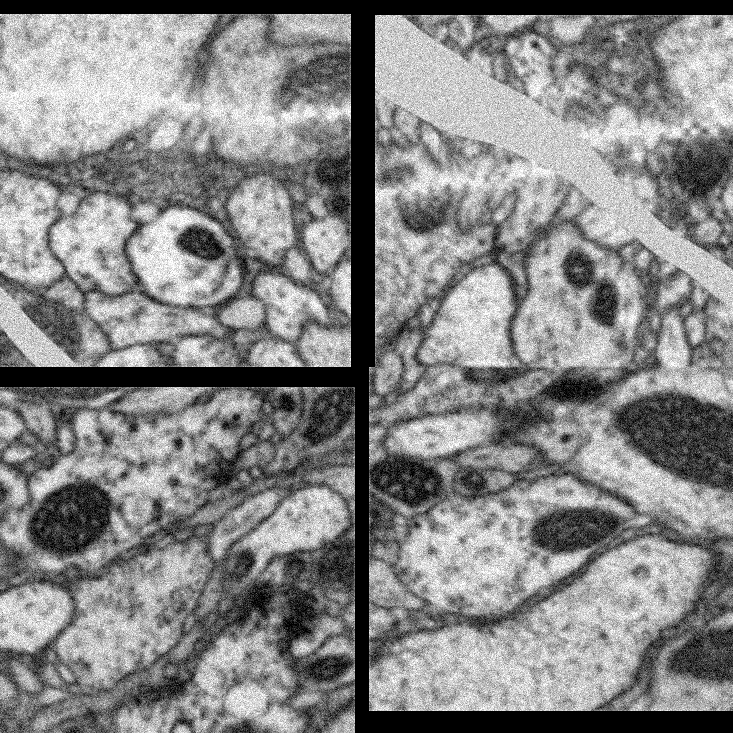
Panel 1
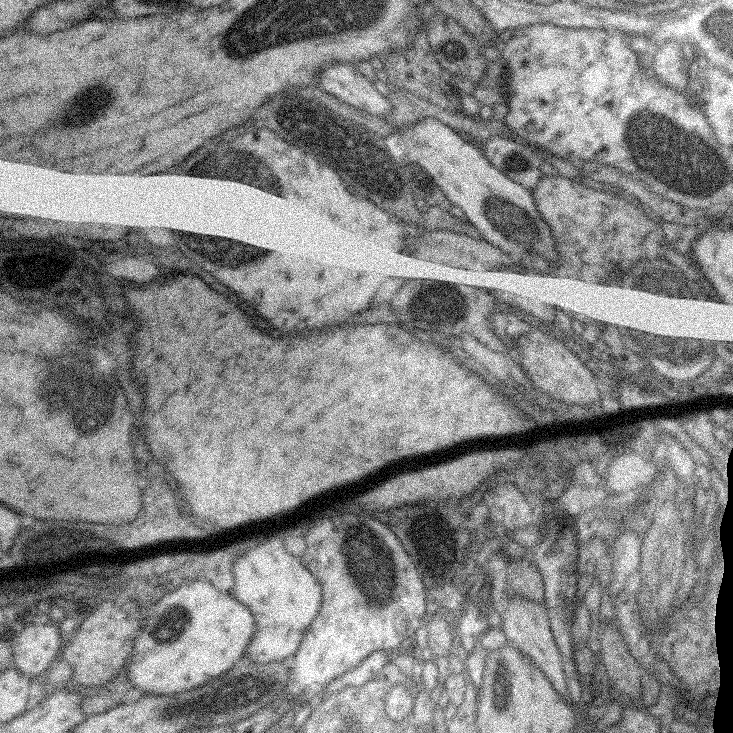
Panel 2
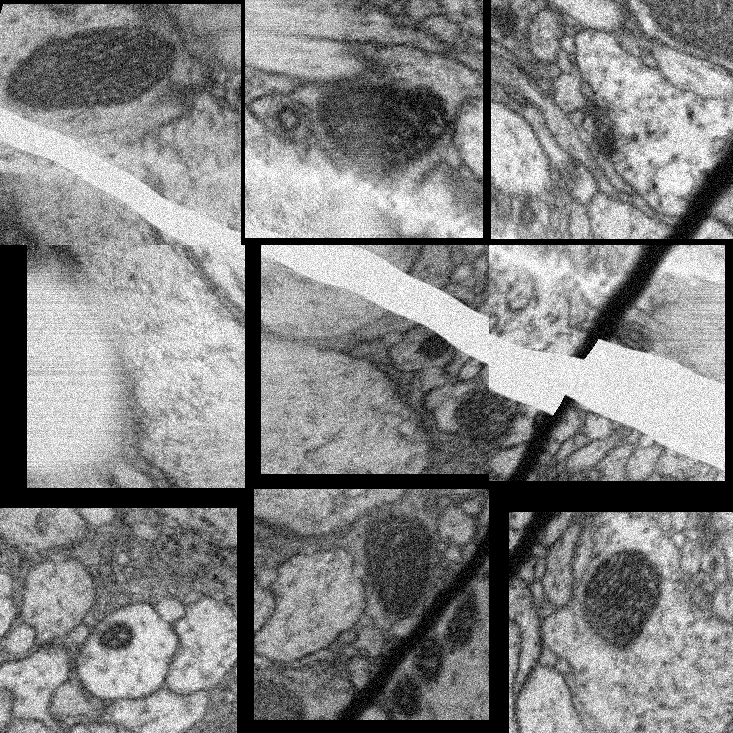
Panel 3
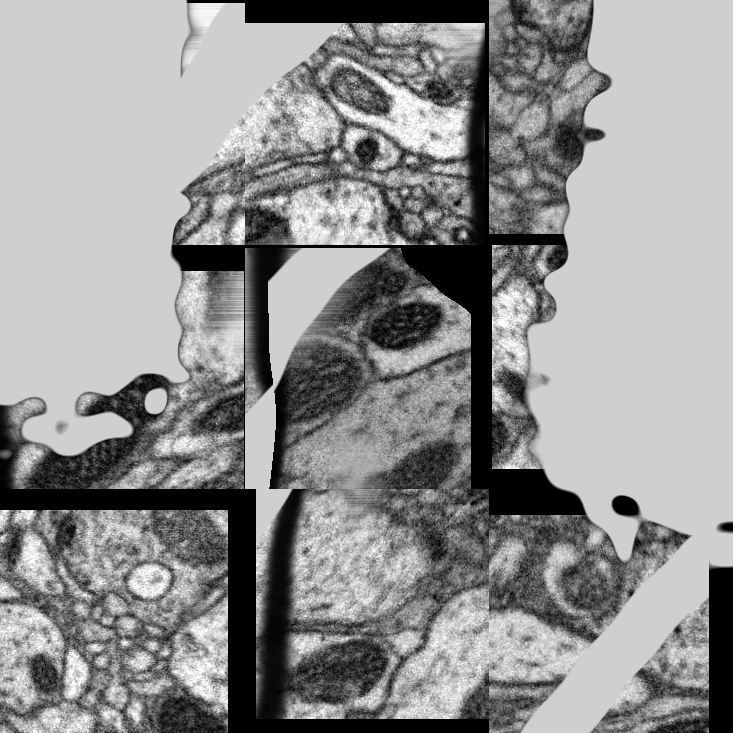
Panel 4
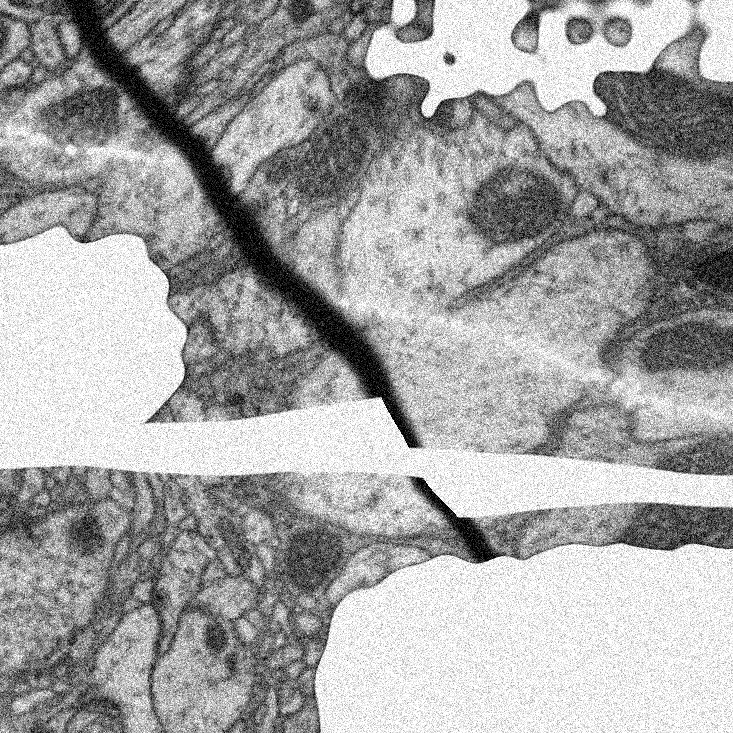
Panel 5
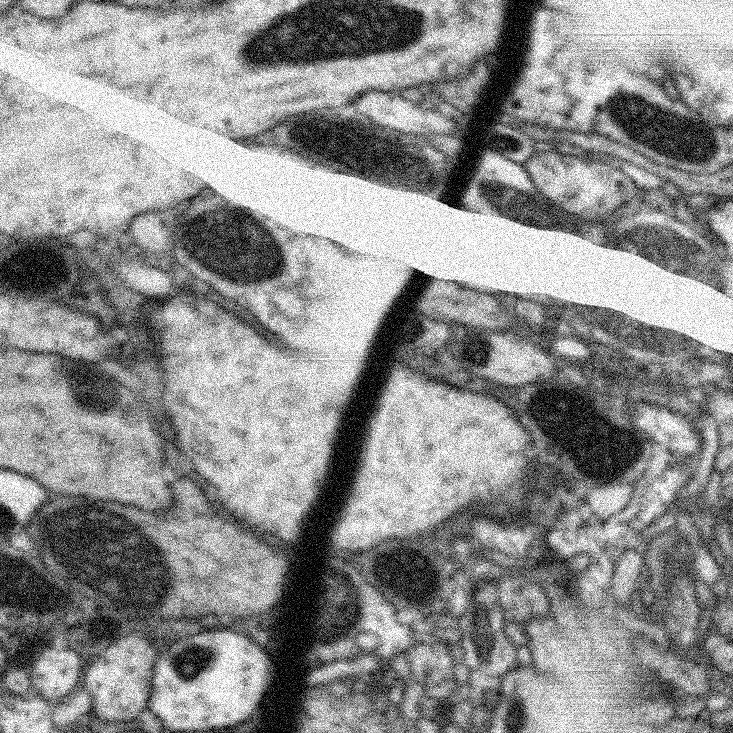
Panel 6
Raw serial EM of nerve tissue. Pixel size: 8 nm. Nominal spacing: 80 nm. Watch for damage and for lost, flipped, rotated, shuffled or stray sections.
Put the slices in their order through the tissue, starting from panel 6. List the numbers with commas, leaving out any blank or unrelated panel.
6, 2, 4, 5, 1, 3

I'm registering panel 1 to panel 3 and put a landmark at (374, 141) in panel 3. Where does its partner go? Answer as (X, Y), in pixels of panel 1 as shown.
(419, 492)

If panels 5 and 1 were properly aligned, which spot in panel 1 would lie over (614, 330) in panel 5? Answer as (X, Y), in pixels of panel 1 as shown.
(636, 637)

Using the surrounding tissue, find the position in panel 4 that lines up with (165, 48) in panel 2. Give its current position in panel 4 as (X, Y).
(212, 360)

